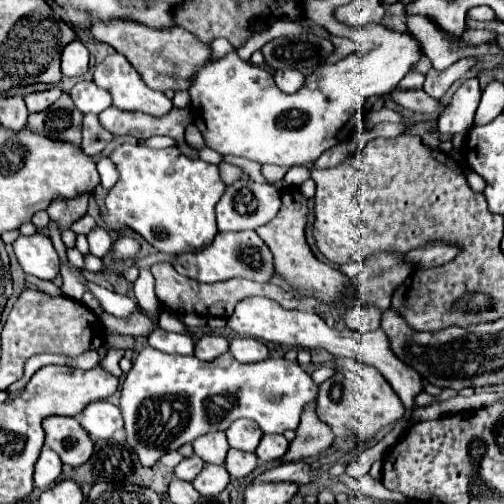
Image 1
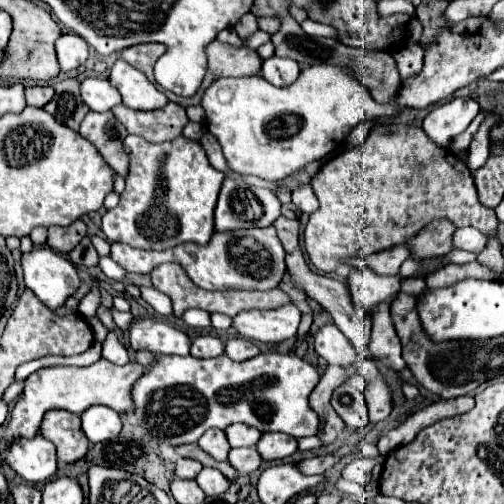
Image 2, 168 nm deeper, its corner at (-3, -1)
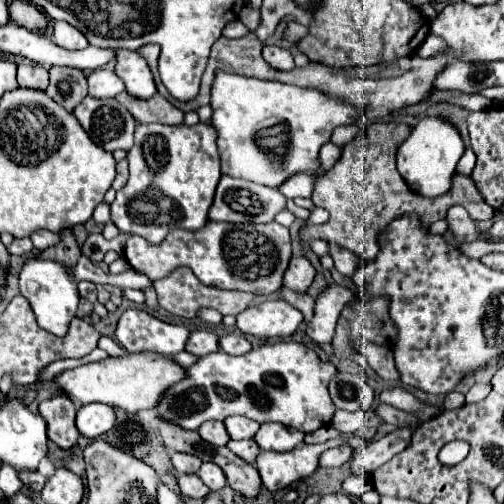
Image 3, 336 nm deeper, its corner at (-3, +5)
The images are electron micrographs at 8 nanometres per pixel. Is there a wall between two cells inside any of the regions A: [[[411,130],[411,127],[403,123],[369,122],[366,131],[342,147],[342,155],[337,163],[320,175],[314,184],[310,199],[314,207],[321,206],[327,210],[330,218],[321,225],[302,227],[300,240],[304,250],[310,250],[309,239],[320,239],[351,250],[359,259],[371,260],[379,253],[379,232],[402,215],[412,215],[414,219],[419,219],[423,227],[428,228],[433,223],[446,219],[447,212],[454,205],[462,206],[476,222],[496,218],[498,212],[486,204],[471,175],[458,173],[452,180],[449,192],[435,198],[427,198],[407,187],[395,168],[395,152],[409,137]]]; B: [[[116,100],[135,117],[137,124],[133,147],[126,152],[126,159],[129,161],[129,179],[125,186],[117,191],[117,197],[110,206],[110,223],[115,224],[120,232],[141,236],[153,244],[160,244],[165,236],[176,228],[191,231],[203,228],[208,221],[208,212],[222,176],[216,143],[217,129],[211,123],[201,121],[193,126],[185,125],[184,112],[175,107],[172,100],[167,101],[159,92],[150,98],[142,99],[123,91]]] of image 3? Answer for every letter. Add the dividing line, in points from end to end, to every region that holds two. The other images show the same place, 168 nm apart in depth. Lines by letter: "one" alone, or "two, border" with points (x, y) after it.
A: one
B: two, border (137, 123), (160, 123), (183, 123)

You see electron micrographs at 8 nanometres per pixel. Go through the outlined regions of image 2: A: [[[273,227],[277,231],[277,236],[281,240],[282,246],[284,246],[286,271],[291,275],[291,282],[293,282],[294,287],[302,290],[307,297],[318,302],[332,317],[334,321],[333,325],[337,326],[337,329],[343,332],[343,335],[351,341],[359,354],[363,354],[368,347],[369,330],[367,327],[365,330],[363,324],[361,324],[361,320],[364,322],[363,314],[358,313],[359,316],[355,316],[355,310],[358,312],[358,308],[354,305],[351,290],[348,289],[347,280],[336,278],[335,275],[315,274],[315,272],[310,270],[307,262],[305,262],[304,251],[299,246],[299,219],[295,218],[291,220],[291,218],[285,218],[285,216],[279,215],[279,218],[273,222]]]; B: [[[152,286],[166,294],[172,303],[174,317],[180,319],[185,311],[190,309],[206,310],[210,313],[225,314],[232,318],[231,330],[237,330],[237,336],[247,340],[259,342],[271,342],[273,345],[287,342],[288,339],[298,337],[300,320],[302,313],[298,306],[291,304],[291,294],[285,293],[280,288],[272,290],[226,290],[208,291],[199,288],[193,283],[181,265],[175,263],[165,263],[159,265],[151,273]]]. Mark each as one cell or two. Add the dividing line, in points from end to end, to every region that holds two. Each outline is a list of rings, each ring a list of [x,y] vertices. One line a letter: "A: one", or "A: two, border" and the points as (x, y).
A: one
B: two, border (289, 303), (274, 308), (243, 309), (232, 318)

